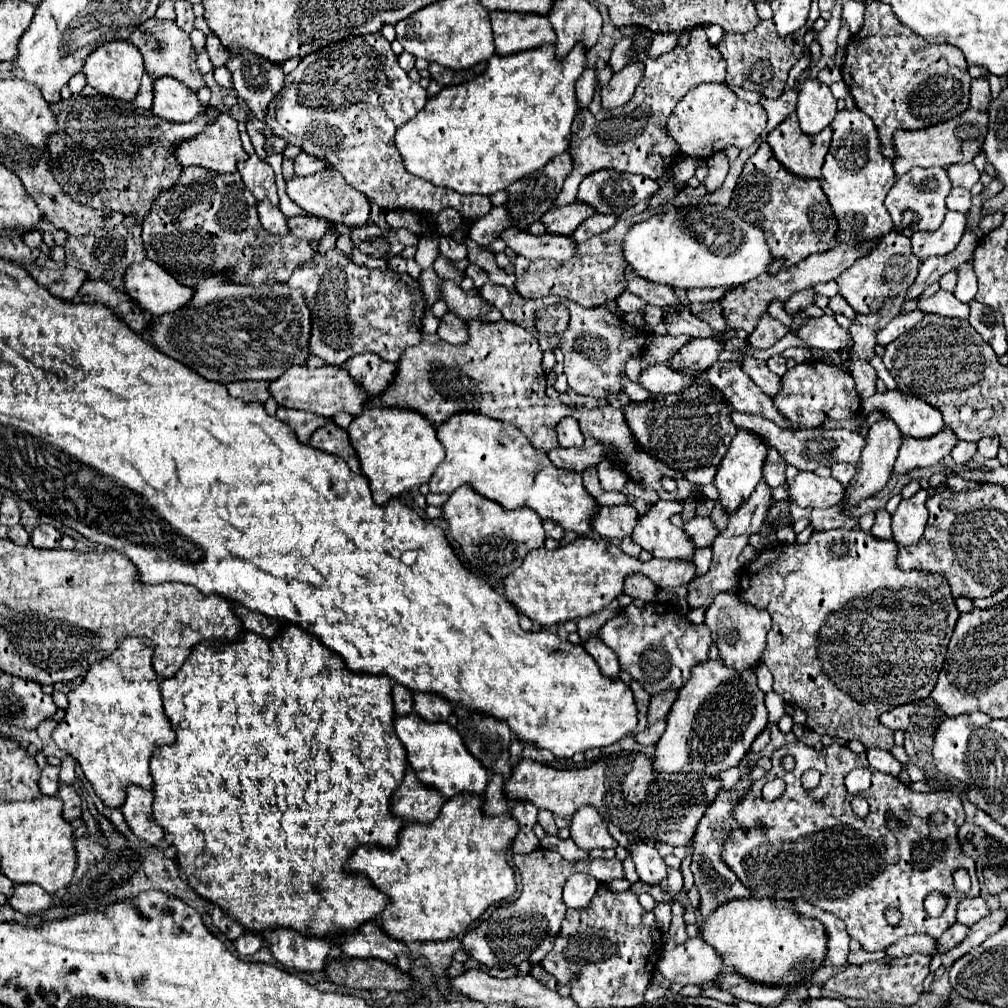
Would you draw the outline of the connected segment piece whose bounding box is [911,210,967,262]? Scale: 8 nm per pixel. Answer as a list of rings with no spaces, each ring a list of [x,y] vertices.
[[[949,210],[943,224],[935,232],[915,232],[911,236],[911,252],[919,258],[919,262],[925,262],[931,256],[945,256],[955,250],[965,226],[965,214]]]

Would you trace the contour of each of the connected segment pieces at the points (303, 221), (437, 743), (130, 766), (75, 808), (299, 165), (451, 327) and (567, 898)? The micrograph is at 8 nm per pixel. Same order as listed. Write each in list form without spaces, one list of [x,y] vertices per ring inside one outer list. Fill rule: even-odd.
[[[293,216],[287,220],[287,226],[295,236],[301,236],[307,240],[319,240],[325,236],[325,232],[333,230],[327,220],[315,218],[315,216]]]
[[[409,714],[395,718],[395,732],[407,750],[409,766],[413,768],[417,780],[427,784],[427,788],[435,788],[445,800],[463,792],[483,794],[489,772],[467,752],[467,748],[463,748],[463,740],[455,728],[449,724],[431,724],[415,714]]]
[[[127,638],[117,644],[111,656],[95,662],[83,676],[83,682],[67,694],[69,706],[65,718],[53,730],[53,740],[79,762],[103,804],[121,808],[131,832],[139,840],[157,844],[165,832],[151,814],[153,778],[149,774],[149,758],[155,748],[173,744],[175,732],[161,706],[161,690],[151,656],[151,646],[145,646],[139,638]]]
[[[61,784],[59,786],[59,798],[63,800],[63,818],[65,820],[73,820],[81,816],[81,800],[77,796],[77,792],[69,786],[69,784]]]
[[[301,152],[295,158],[295,174],[297,176],[307,176],[307,174],[315,174],[325,170],[327,164],[323,164],[323,160],[315,158],[315,156],[307,156],[307,152]]]
[[[447,312],[441,318],[441,326],[437,330],[439,338],[449,342],[449,344],[465,344],[467,338],[467,322],[459,320],[459,316],[455,316],[455,312]]]
[[[573,874],[563,888],[563,902],[571,910],[583,910],[591,904],[599,882],[589,874]]]

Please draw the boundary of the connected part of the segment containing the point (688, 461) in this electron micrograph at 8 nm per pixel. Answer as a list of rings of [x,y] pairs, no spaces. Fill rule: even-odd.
[[[705,374],[695,376],[695,386],[683,396],[655,396],[641,404],[627,404],[623,414],[627,426],[635,440],[639,440],[639,448],[651,452],[657,460],[663,460],[669,468],[677,468],[679,472],[687,472],[703,466],[719,466],[737,428],[731,424],[729,406],[717,388],[713,388]]]

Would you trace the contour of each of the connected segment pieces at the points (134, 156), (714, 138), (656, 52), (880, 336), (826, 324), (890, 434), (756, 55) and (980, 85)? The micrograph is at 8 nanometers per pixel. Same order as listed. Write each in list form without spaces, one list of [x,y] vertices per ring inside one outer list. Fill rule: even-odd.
[[[85,86],[81,94],[73,94],[69,100],[61,100],[53,104],[51,110],[57,116],[59,132],[51,136],[51,142],[47,148],[51,154],[51,168],[53,168],[55,180],[61,184],[61,188],[73,200],[89,208],[119,210],[125,216],[135,216],[139,222],[143,222],[143,218],[147,216],[149,206],[155,200],[155,196],[171,188],[181,174],[181,164],[171,154],[173,144],[185,138],[193,138],[205,128],[207,120],[211,122],[215,116],[219,116],[217,110],[209,108],[207,112],[199,114],[193,122],[187,122],[187,124],[167,122],[155,116],[151,110],[139,110],[131,102],[121,102],[121,100],[103,96],[91,86]]]
[[[701,84],[691,88],[685,98],[673,108],[669,116],[669,136],[679,144],[681,154],[707,160],[727,146],[751,146],[767,126],[767,114],[761,104],[747,104],[739,100],[727,84]]]
[[[676,33],[654,34],[654,36],[653,43],[647,48],[648,55],[653,59],[672,50],[678,40]]]
[[[921,310],[899,314],[899,316],[893,318],[885,328],[881,328],[881,330],[877,332],[877,344],[887,346],[887,344],[893,342],[895,338],[899,338],[903,332],[907,332],[909,328],[913,328],[917,322],[921,322],[921,318],[923,318],[923,312],[921,312]]]
[[[821,316],[811,318],[805,322],[805,326],[797,332],[809,346],[821,348],[827,352],[841,352],[847,350],[847,330],[841,328],[833,316]]]
[[[883,416],[881,420],[877,420],[869,428],[869,432],[867,432],[867,444],[863,448],[863,456],[861,456],[861,462],[857,466],[857,474],[851,480],[851,484],[847,486],[847,490],[845,490],[845,498],[847,498],[845,502],[849,506],[857,506],[861,500],[873,496],[875,492],[879,492],[887,484],[887,480],[889,480],[891,472],[893,472],[893,464],[897,460],[897,452],[899,452],[901,440],[903,440],[901,432],[899,432],[897,424],[889,416]]]
[[[763,20],[755,30],[745,32],[745,34],[735,34],[735,32],[725,32],[725,36],[721,38],[721,42],[717,44],[721,56],[727,62],[727,84],[735,84],[739,88],[751,90],[751,92],[759,92],[765,98],[779,98],[785,90],[787,84],[787,76],[789,70],[793,68],[793,64],[803,58],[805,54],[805,44],[803,44],[803,36],[805,36],[805,28],[781,38],[775,32],[775,24],[773,20]]]
[[[985,78],[971,80],[971,108],[975,108],[975,110],[987,110],[989,102],[991,102],[989,82]]]

